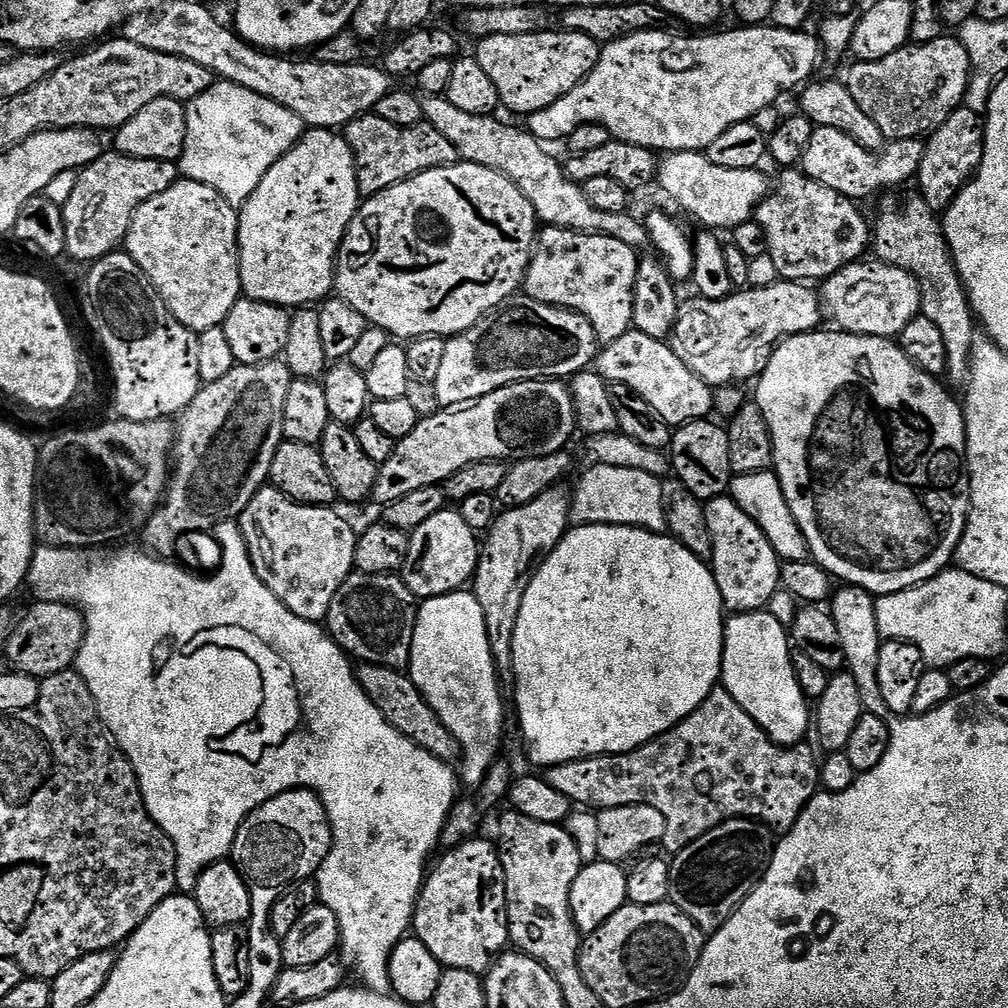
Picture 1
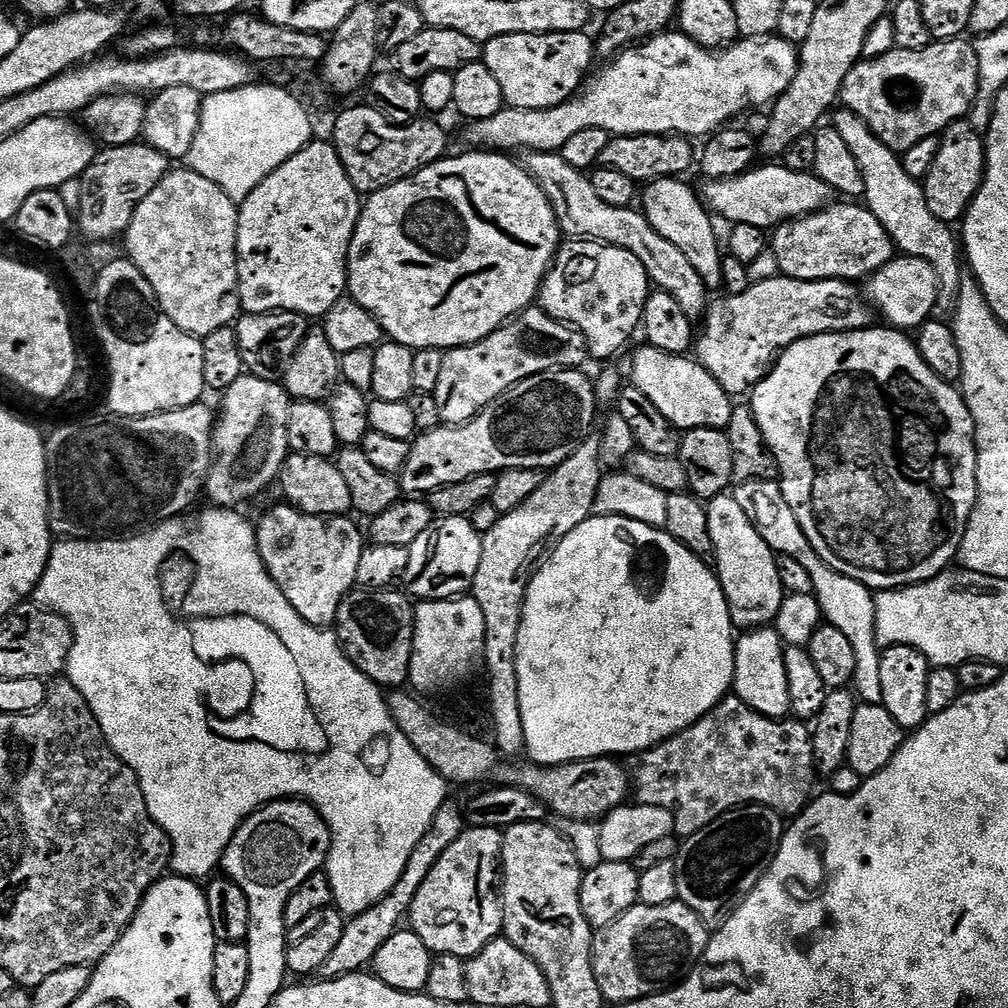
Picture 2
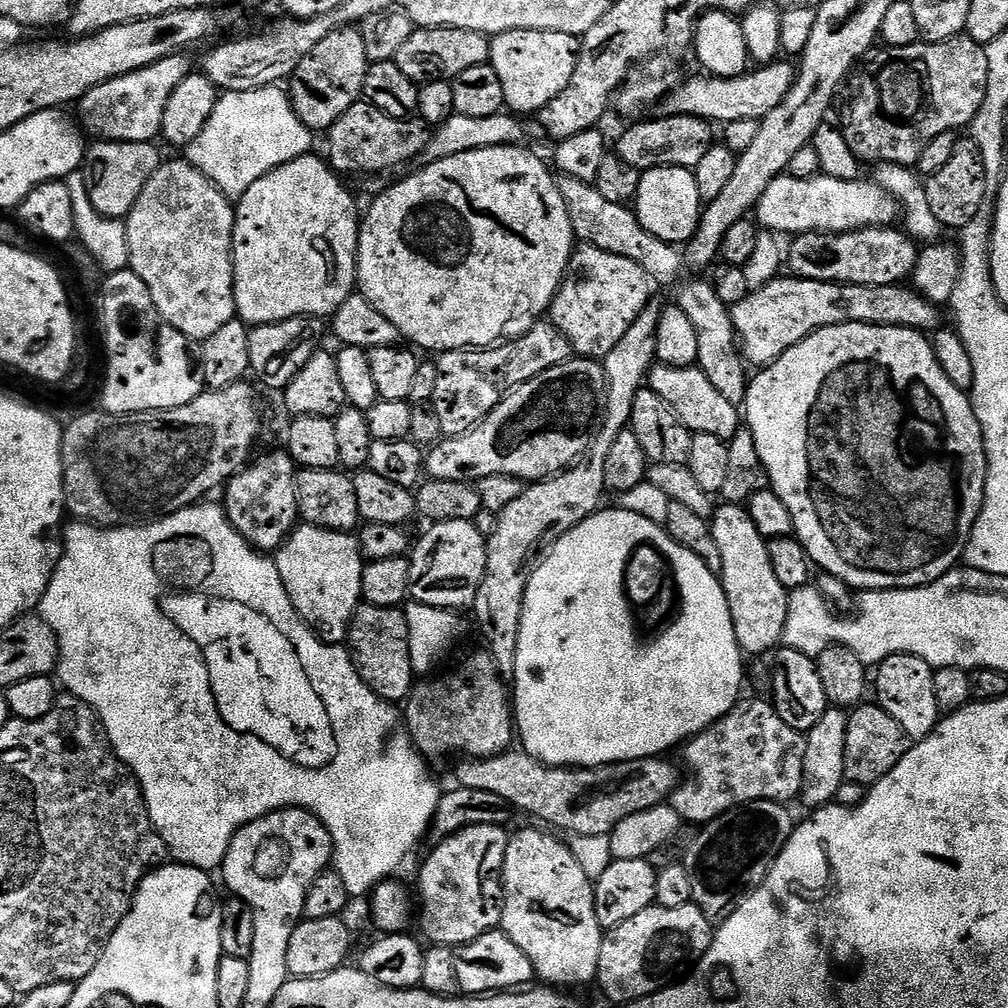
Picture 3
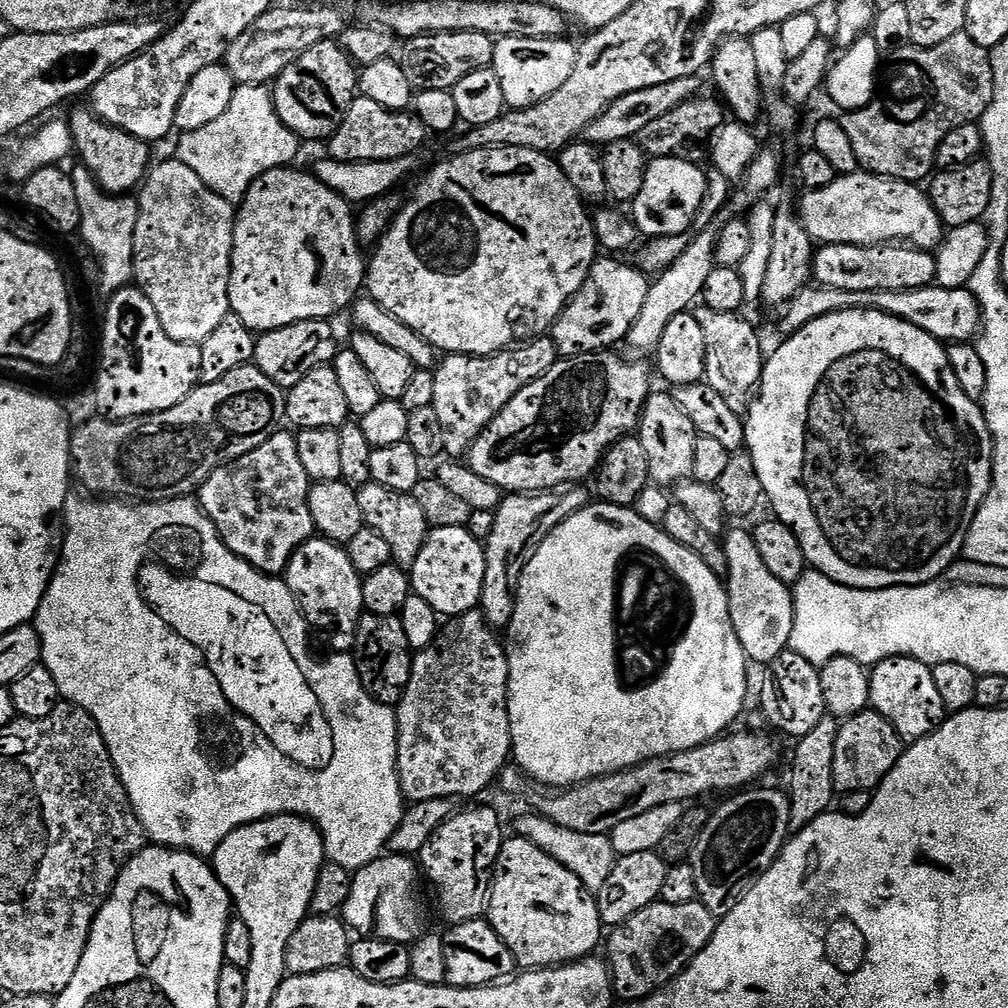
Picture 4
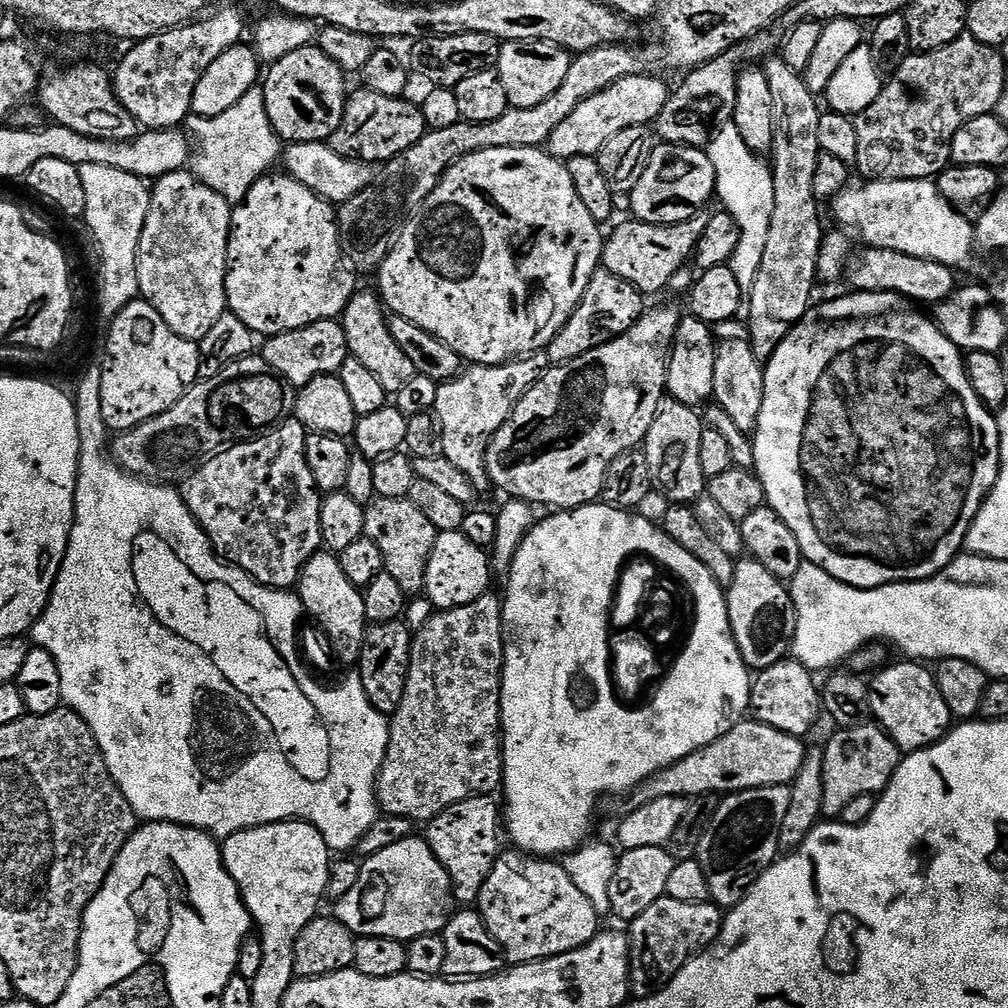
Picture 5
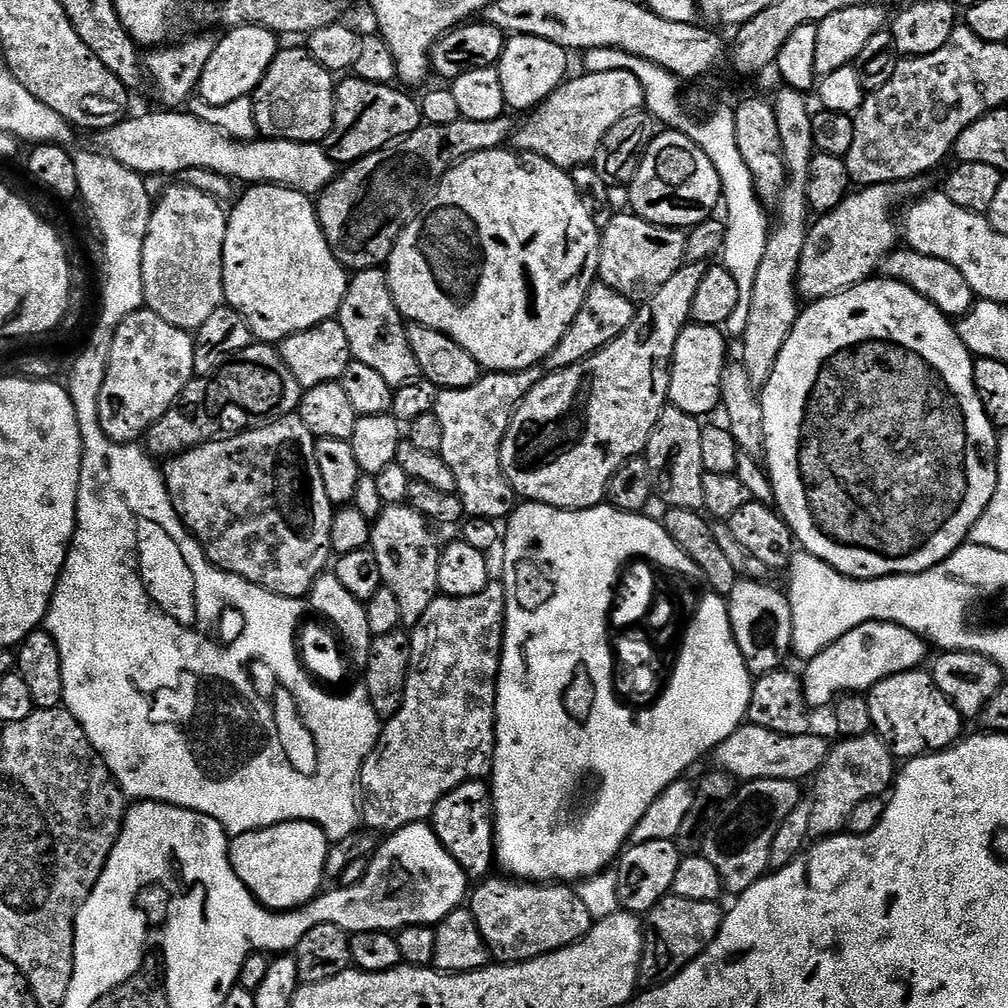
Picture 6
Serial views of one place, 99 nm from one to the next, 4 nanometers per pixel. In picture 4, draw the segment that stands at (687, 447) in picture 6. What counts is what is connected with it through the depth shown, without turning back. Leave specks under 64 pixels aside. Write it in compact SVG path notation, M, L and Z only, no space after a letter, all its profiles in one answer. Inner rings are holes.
M659 390L653 391L644 404L644 412L640 416L638 425L638 435L642 442L642 447L646 449L646 458L650 462L651 483L657 486L675 486L681 480L687 480L692 476L694 470L694 442L697 438L696 427L690 418L682 410L682 406L677 402L675 395Z

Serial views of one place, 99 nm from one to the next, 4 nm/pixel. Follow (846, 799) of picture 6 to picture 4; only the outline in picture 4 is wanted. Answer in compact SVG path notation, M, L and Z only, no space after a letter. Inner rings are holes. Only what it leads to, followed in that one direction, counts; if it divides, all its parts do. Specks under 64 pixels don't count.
M871 710L847 717L840 724L834 744L834 786L837 793L872 792L894 770L906 747L898 730L882 714Z

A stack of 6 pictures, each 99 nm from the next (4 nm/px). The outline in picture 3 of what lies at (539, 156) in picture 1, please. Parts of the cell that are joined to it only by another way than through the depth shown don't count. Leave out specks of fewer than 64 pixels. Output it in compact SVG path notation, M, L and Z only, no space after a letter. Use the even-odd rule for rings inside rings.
M561 175L558 183L572 219L572 229L576 232L577 241L592 244L598 250L606 250L622 258L630 258L630 262L638 262L638 266L646 270L649 281L657 285L672 284L679 278L680 268L685 267L681 249L677 245L662 242L662 238L650 234L650 230L642 226L642 222L631 207L618 202L609 202L607 198L602 198L602 194L598 194L595 186L578 178ZM707 279L686 281L681 286L675 303L686 314L686 318L690 318L690 322L694 322L694 330L698 330L696 364L704 371L706 378L710 378L710 382L714 382L718 394L725 396L726 402L737 406L743 405L748 393L750 372L736 339L729 305L724 304L722 298L718 298L714 286Z

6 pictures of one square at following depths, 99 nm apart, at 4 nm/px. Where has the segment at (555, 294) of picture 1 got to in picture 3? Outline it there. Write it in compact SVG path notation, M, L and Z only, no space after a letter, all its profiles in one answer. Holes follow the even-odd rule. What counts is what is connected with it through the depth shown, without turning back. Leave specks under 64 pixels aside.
M584 244L573 251L564 282L552 299L550 323L558 330L562 330L562 334L566 334L577 357L603 361L604 356L610 354L614 346L618 346L626 330L634 326L634 318L638 318L638 314L642 314L642 310L650 303L651 296L648 295L652 292L651 287L653 288L653 285L648 279L646 270L642 270L638 262L630 262L630 258L622 258L606 250L598 250L592 244Z

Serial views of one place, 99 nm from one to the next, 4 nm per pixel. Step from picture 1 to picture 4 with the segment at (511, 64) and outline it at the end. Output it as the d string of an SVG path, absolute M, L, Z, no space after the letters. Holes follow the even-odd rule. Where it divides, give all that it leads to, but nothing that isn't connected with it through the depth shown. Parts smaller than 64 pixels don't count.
M501 36L496 40L492 68L502 82L504 103L509 109L529 108L554 94L570 78L574 71L577 45L568 38L526 38L525 36Z

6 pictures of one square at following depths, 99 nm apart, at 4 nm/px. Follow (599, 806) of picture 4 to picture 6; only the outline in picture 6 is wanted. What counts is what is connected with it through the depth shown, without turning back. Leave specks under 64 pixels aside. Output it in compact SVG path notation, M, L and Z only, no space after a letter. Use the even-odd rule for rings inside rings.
M745 722L714 749L714 757L715 767L719 771L727 772L740 782L770 778L804 782L807 776L808 779L815 777L826 762L829 751L829 741L815 736L815 731L809 730L806 734L778 734L774 730Z

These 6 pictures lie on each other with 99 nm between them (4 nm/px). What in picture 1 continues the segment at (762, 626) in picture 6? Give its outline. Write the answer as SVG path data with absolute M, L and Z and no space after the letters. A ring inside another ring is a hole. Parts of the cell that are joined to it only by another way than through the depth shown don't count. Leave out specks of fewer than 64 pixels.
M725 494L704 504L706 522L714 542L710 567L720 597L729 613L759 612L767 609L774 593L781 587L781 557L762 534L762 530L738 506L731 495Z

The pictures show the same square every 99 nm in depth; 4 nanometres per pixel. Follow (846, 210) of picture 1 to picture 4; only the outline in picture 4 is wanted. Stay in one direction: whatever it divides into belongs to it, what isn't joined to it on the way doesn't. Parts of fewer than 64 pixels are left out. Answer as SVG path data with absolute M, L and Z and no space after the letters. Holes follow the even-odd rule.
M903 242L890 244L825 244L815 249L812 274L817 285L851 292L893 292L936 284L936 257Z

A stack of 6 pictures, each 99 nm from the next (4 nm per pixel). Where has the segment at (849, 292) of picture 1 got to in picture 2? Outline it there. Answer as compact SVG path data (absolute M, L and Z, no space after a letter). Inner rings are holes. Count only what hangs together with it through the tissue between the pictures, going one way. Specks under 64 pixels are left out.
M897 255L882 270L866 281L866 299L885 325L901 330L916 330L937 311L940 301L940 283L934 266L922 258Z

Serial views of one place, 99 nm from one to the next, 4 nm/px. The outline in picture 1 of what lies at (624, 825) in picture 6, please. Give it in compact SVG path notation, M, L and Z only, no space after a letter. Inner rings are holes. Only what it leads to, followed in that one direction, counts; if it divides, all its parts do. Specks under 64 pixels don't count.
M581 524L573 527L562 538L562 542L544 560L543 566L534 574L530 586L526 590L526 598L522 598L522 610L518 610L518 626L514 626L514 674L516 683L516 712L520 715L520 728L524 731L524 740L528 743L528 756L536 764L543 766L555 766L565 764L571 760L583 760L590 756L617 756L623 752L633 752L634 749L642 747L646 742L658 738L663 732L669 732L675 724L681 724L721 683L720 667L724 657L724 625L726 623L726 609L716 580L712 577L712 569L705 561L699 560L686 546L682 546L671 535L659 532L647 532L645 528L631 528L630 526L614 526L613 524Z

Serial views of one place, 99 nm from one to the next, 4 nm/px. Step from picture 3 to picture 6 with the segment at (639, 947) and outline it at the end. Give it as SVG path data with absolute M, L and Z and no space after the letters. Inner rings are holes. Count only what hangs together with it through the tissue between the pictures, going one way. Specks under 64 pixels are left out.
M669 894L647 912L646 956L650 964L652 960L652 972L657 981L672 980L714 942L724 921L725 909L720 907L717 902L690 902L690 898Z

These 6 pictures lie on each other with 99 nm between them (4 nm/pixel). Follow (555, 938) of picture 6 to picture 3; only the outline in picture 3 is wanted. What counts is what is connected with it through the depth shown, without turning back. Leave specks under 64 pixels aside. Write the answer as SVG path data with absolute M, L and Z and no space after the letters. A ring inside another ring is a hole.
M524 828L521 832L512 832L508 838L506 846L506 858L504 859L504 874L502 877L502 903L500 905L500 928L514 942L514 946L518 946L518 950L522 950L522 954L526 954L526 958L530 958L533 973L537 977L540 976L545 985L555 986L560 990L576 990L572 988L580 988L583 984L597 983L596 975L598 974L598 954L602 954L602 942L604 941L605 929L600 927L598 922L598 914L596 913L596 894L594 891L594 881L586 874L586 870L582 870L582 866L578 866L578 858L574 858L574 854L570 854L570 850L557 838L551 831L536 828Z

